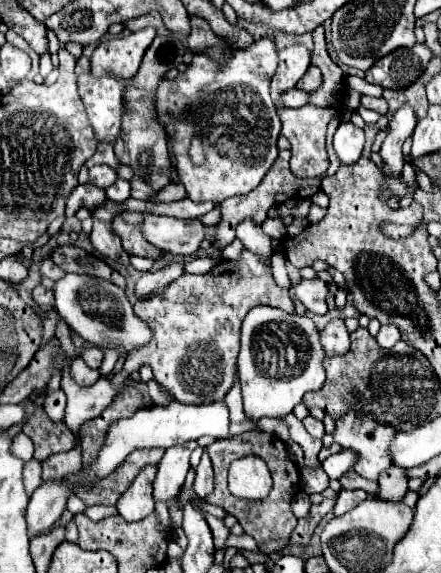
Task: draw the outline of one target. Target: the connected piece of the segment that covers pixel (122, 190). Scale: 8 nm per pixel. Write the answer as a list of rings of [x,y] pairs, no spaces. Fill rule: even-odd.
[[[117,178],[115,184],[105,190],[105,194],[107,194],[107,198],[113,200],[113,202],[123,202],[123,200],[129,198],[129,182]]]

